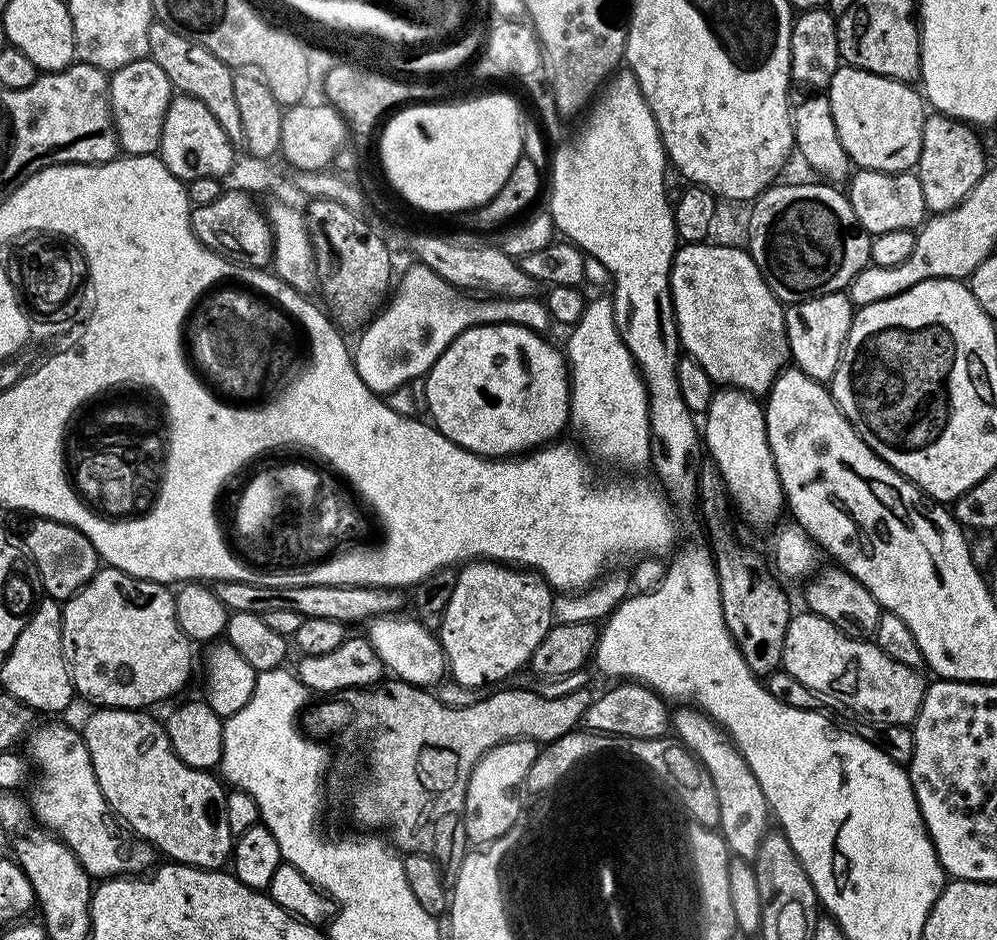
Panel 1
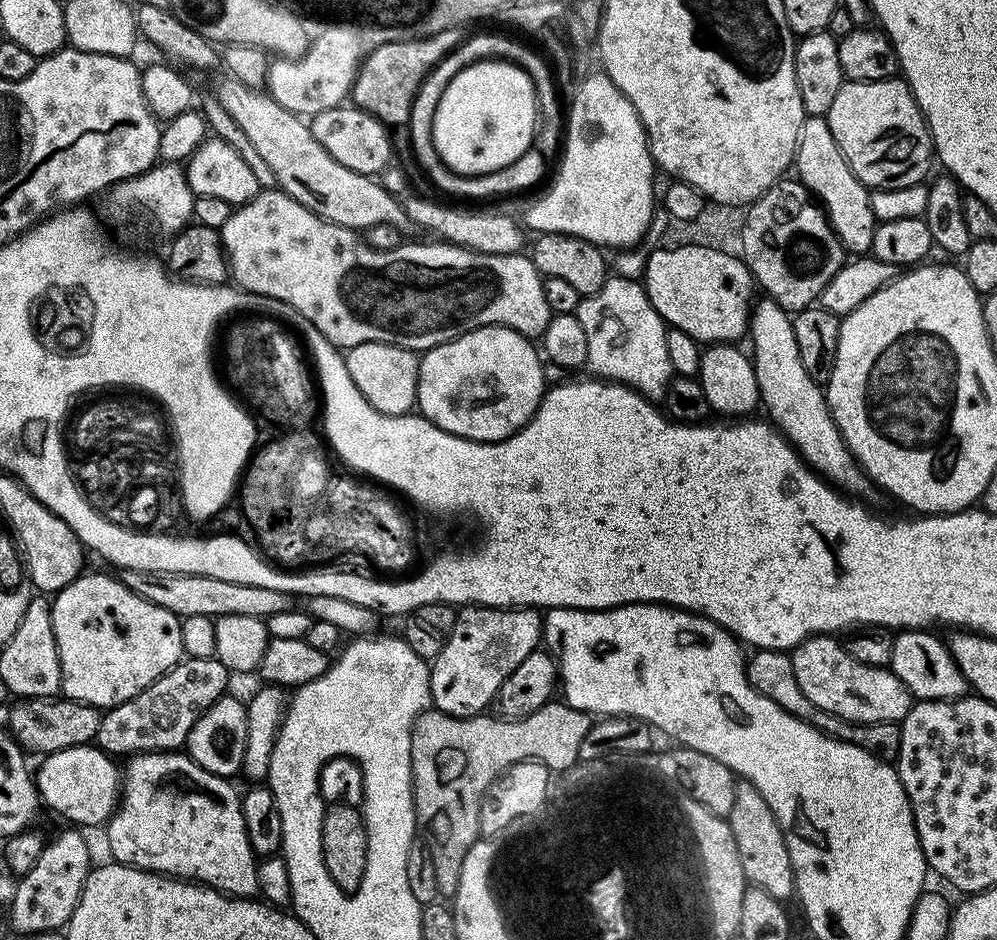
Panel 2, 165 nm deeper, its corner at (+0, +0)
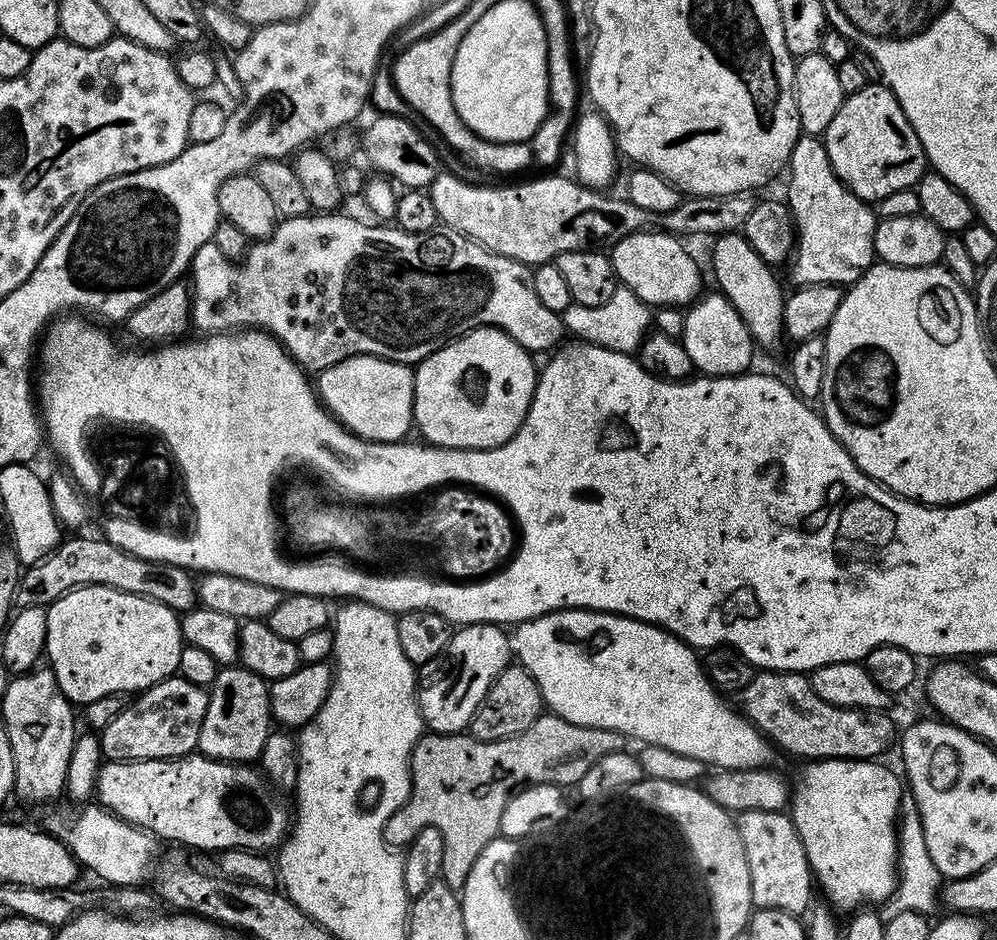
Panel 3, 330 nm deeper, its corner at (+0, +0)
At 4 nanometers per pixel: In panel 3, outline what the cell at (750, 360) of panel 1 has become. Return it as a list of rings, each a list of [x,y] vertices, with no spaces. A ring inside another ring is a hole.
[[[663,230],[635,232],[611,245],[610,255],[617,281],[649,306],[688,306],[701,295],[704,280],[677,237]]]

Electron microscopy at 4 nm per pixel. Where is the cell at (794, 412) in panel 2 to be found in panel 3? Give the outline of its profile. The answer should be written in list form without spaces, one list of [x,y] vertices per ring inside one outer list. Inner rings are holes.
[[[728,232],[725,236],[715,237],[713,258],[710,272],[716,275],[716,284],[719,295],[728,299],[738,310],[742,322],[750,330],[753,341],[764,348],[772,348],[779,342],[784,331],[784,301],[786,288],[780,285],[780,280],[775,276],[773,265],[765,262],[750,246],[750,242],[740,232]]]

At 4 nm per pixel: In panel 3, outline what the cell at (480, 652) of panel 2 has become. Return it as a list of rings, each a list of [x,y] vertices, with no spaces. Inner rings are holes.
[[[465,624],[457,627],[448,639],[444,652],[438,654],[438,658],[434,658],[430,663],[419,665],[416,674],[416,701],[425,725],[433,732],[463,733],[476,717],[482,698],[486,698],[486,690],[490,690],[494,678],[502,674],[502,670],[508,667],[512,659],[512,641],[501,625]]]

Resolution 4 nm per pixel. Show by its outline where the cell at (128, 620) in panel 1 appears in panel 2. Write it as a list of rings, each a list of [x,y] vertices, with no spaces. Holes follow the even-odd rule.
[[[81,574],[70,586],[66,586],[61,592],[55,593],[52,605],[52,621],[54,622],[54,638],[58,642],[58,658],[62,666],[62,682],[60,683],[60,692],[69,700],[77,700],[83,704],[90,704],[94,708],[107,710],[113,708],[115,704],[126,702],[134,698],[146,686],[150,686],[160,676],[164,676],[172,668],[181,663],[184,656],[184,647],[182,646],[182,630],[180,629],[181,617],[177,613],[166,610],[162,606],[154,606],[154,602],[146,602],[138,594],[131,592],[126,585],[115,575],[113,576],[88,576]]]

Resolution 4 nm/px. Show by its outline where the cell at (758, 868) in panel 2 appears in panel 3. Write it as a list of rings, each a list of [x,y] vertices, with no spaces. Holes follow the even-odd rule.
[[[750,810],[739,813],[735,821],[742,838],[742,850],[746,850],[746,866],[750,866],[753,905],[793,914],[807,913],[813,903],[814,877],[791,815],[770,810]]]

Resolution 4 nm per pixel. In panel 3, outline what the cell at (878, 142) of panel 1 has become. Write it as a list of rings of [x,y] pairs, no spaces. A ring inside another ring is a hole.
[[[883,82],[869,83],[862,90],[847,93],[822,139],[834,174],[849,192],[869,202],[879,202],[898,190],[915,189],[929,167],[914,126],[910,126],[892,89]]]

